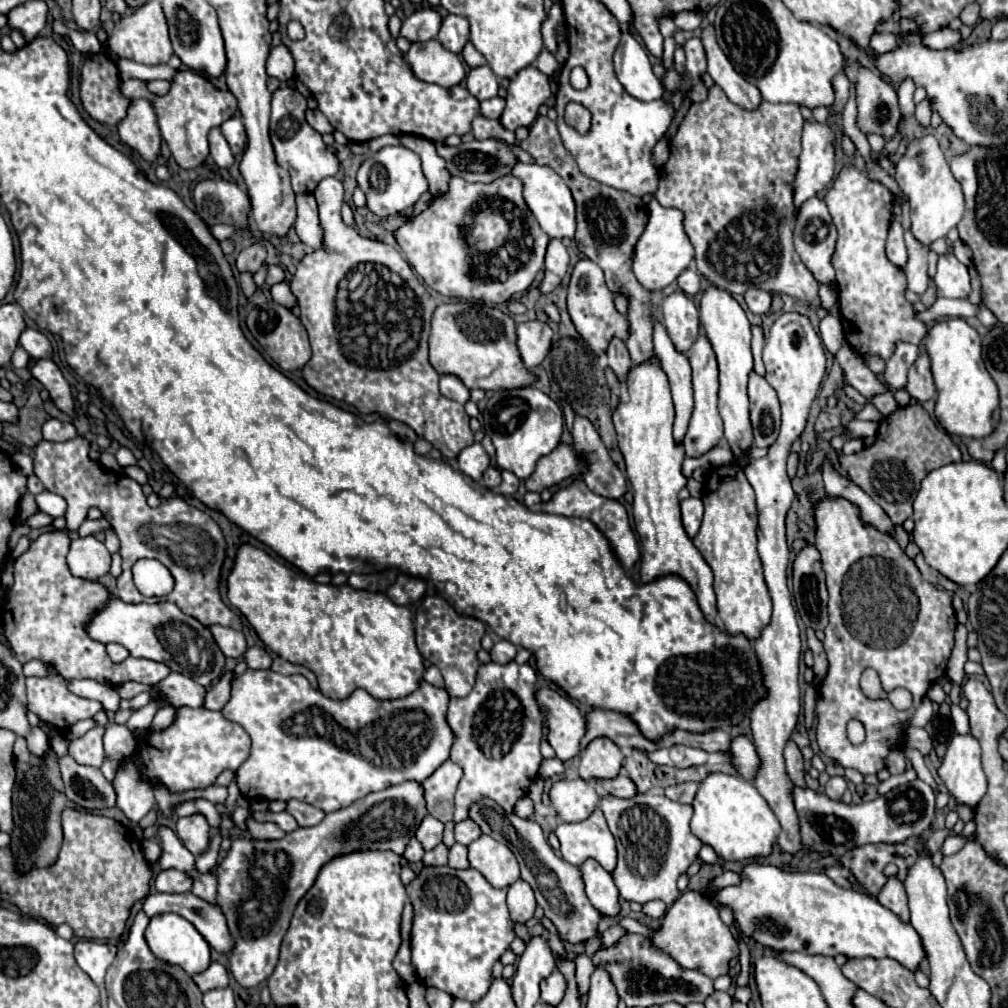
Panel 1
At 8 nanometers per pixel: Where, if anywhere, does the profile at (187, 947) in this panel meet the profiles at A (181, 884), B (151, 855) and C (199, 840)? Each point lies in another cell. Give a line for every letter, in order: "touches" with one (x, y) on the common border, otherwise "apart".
A: apart
B: apart
C: apart

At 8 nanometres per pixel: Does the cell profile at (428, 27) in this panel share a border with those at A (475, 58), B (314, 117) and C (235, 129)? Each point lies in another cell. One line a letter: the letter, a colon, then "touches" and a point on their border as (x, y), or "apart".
A: apart
B: apart
C: apart

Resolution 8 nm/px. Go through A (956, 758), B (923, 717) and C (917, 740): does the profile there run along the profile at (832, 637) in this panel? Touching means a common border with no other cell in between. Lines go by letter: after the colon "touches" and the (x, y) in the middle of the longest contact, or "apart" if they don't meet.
A: apart
B: touches (915, 711)
C: touches (904, 734)

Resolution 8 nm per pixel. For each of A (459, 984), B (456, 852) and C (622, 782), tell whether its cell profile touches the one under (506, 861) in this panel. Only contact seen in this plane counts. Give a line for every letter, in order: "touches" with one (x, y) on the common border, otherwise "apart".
A: touches (486, 879)
B: touches (467, 857)
C: apart

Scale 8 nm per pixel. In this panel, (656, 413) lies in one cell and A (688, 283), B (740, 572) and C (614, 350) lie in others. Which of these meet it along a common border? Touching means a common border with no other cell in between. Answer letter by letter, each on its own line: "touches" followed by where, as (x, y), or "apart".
A: apart
B: touches (712, 577)
C: touches (627, 374)

